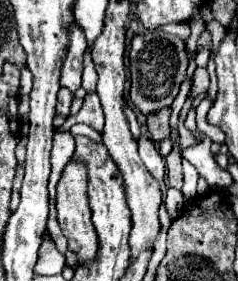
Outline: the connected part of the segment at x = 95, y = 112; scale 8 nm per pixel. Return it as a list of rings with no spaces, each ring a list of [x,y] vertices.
[[[90,93],[90,95],[86,95],[80,113],[78,115],[70,115],[66,119],[66,123],[56,131],[69,131],[74,124],[85,123],[90,125],[94,131],[102,133],[102,129],[104,129],[102,121],[104,121],[104,113],[102,113],[102,107],[100,107],[100,99],[98,99],[96,93]]]

